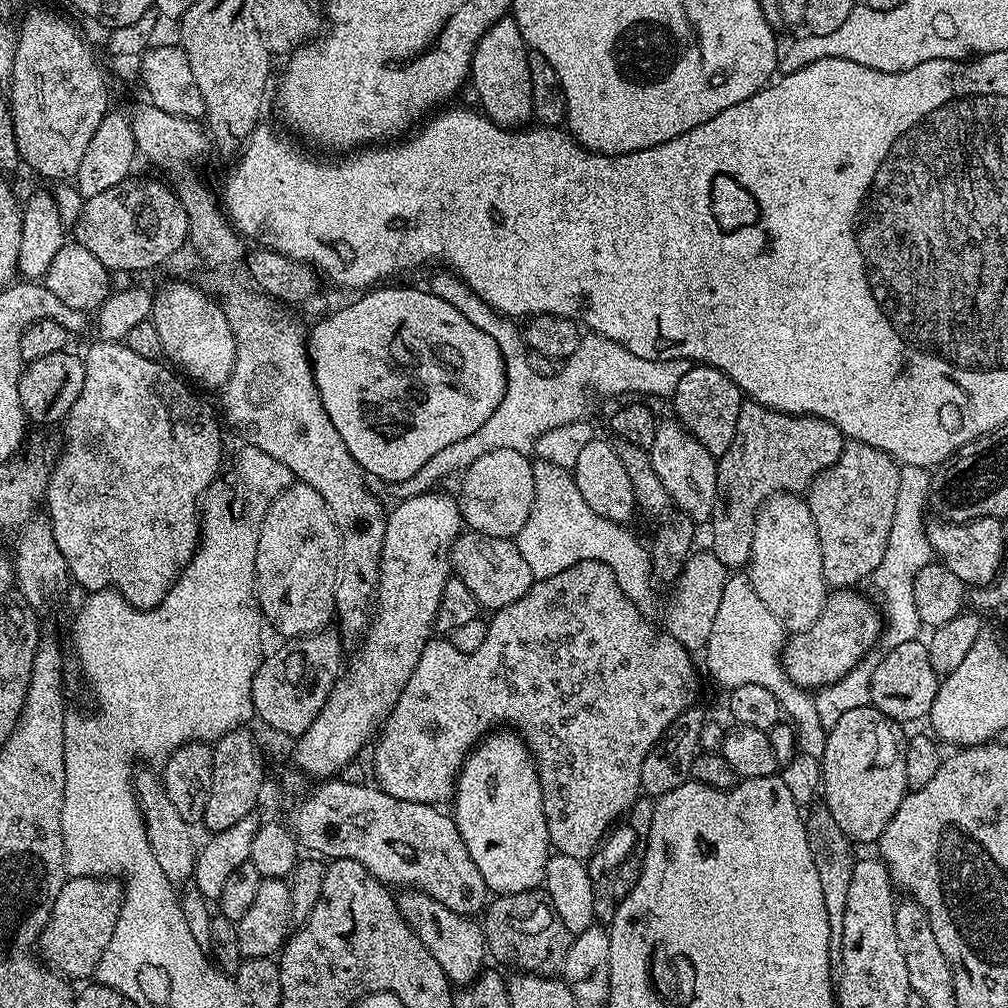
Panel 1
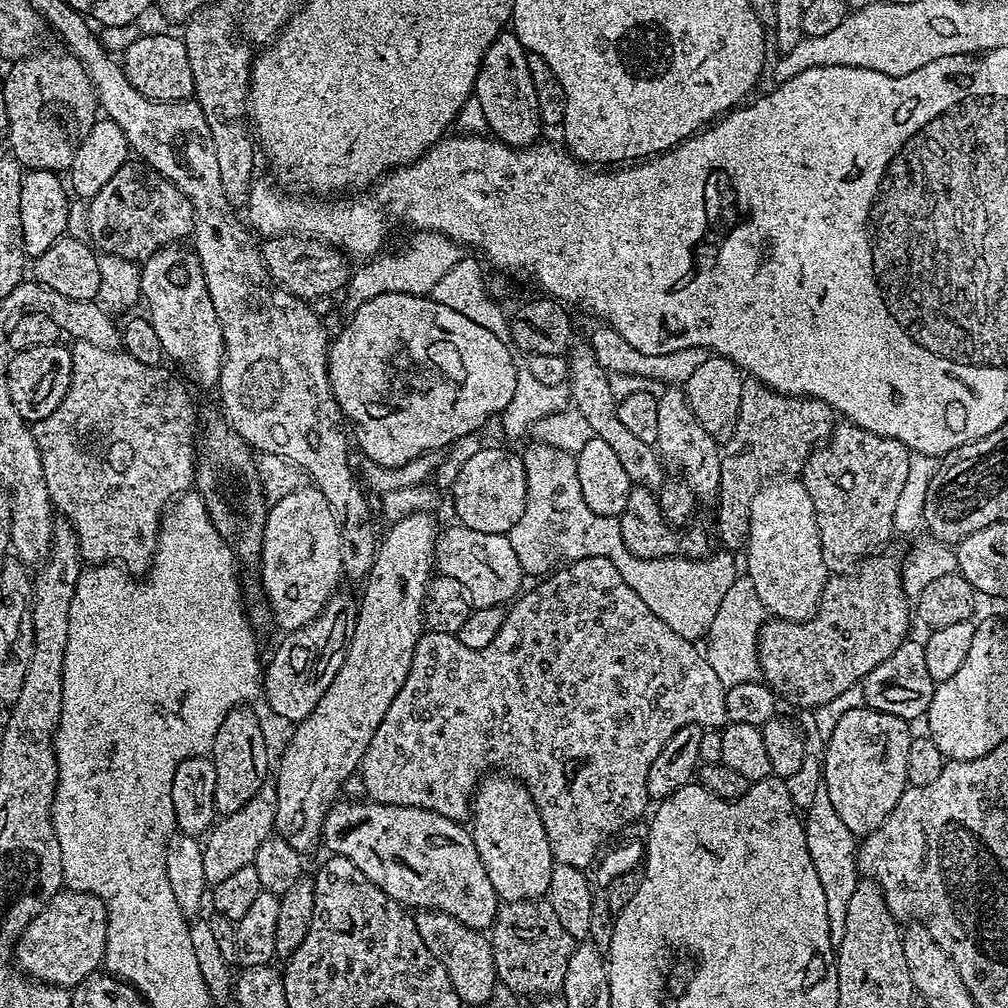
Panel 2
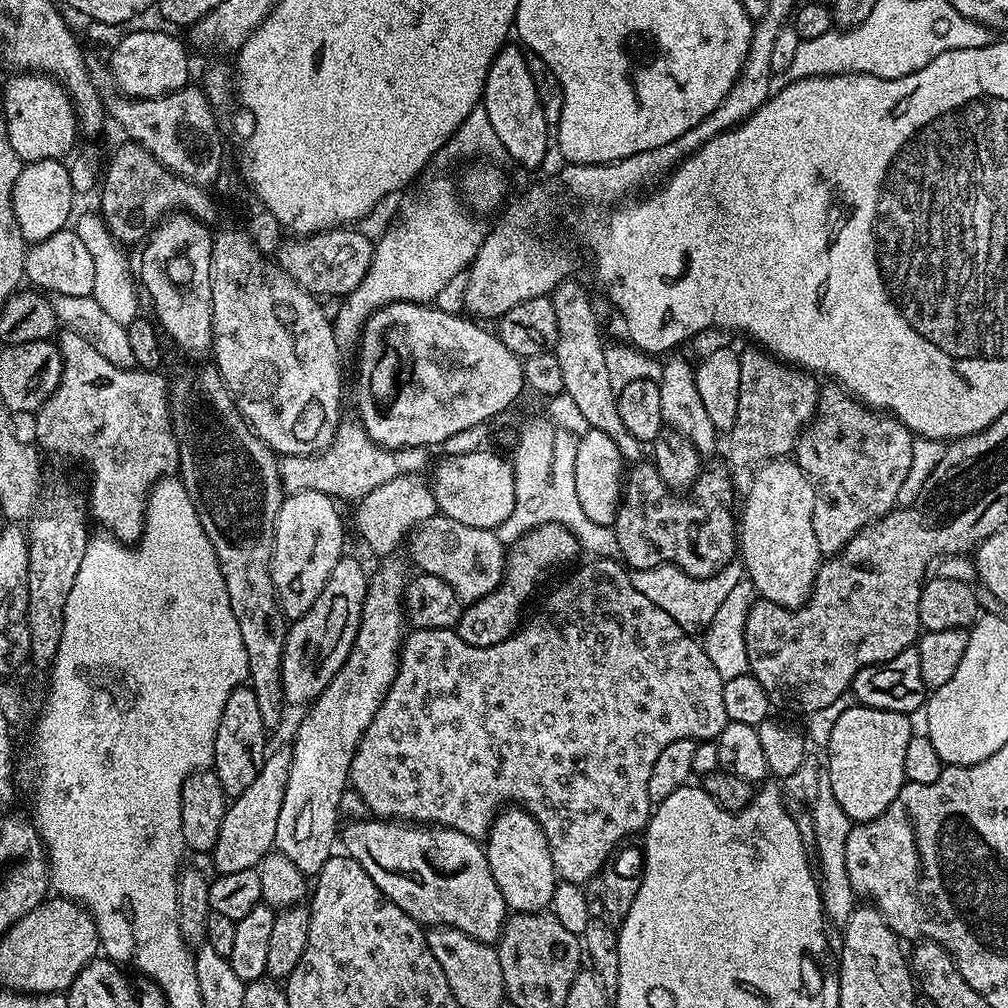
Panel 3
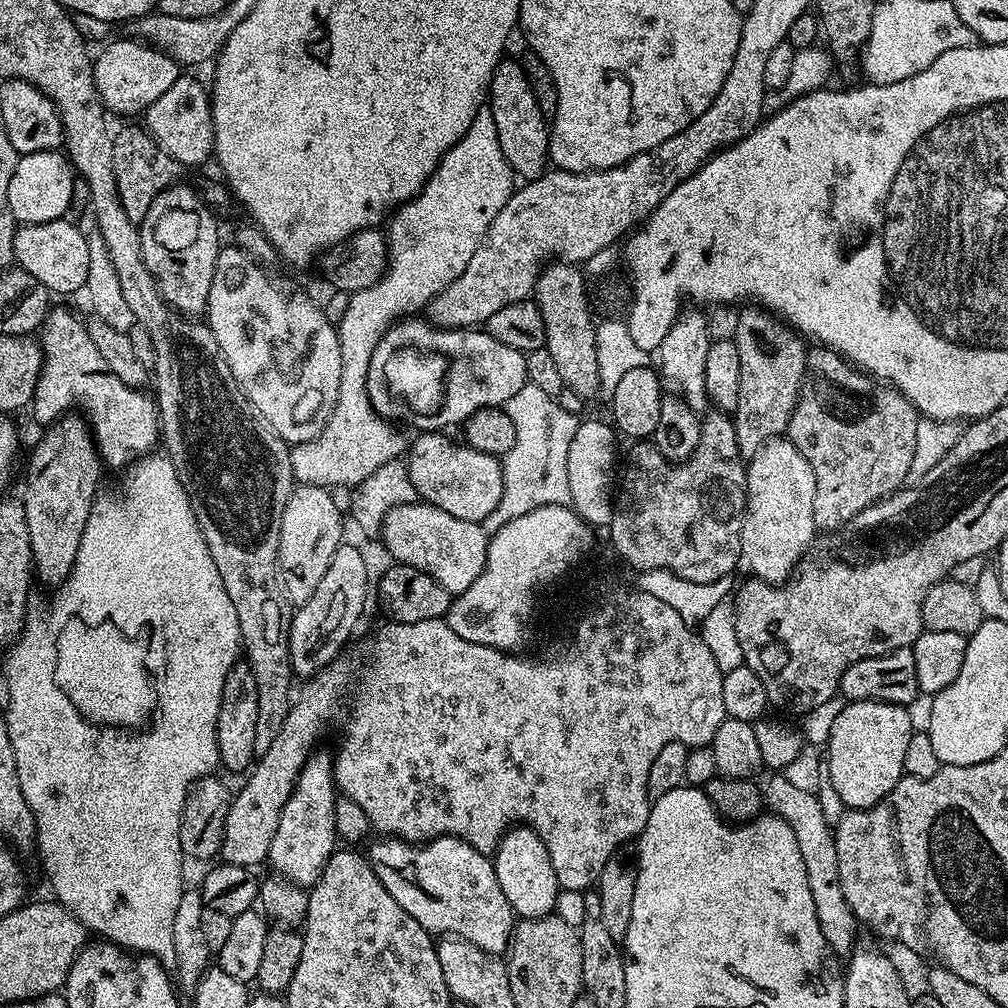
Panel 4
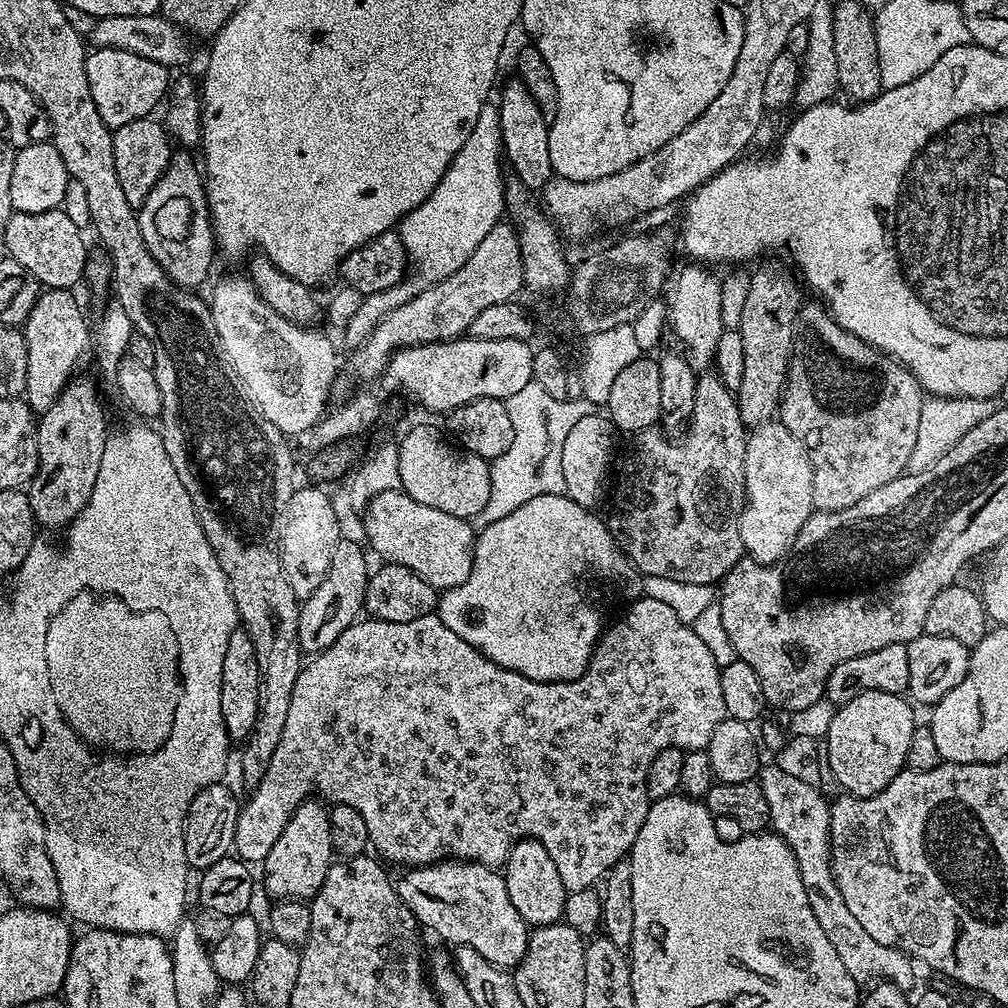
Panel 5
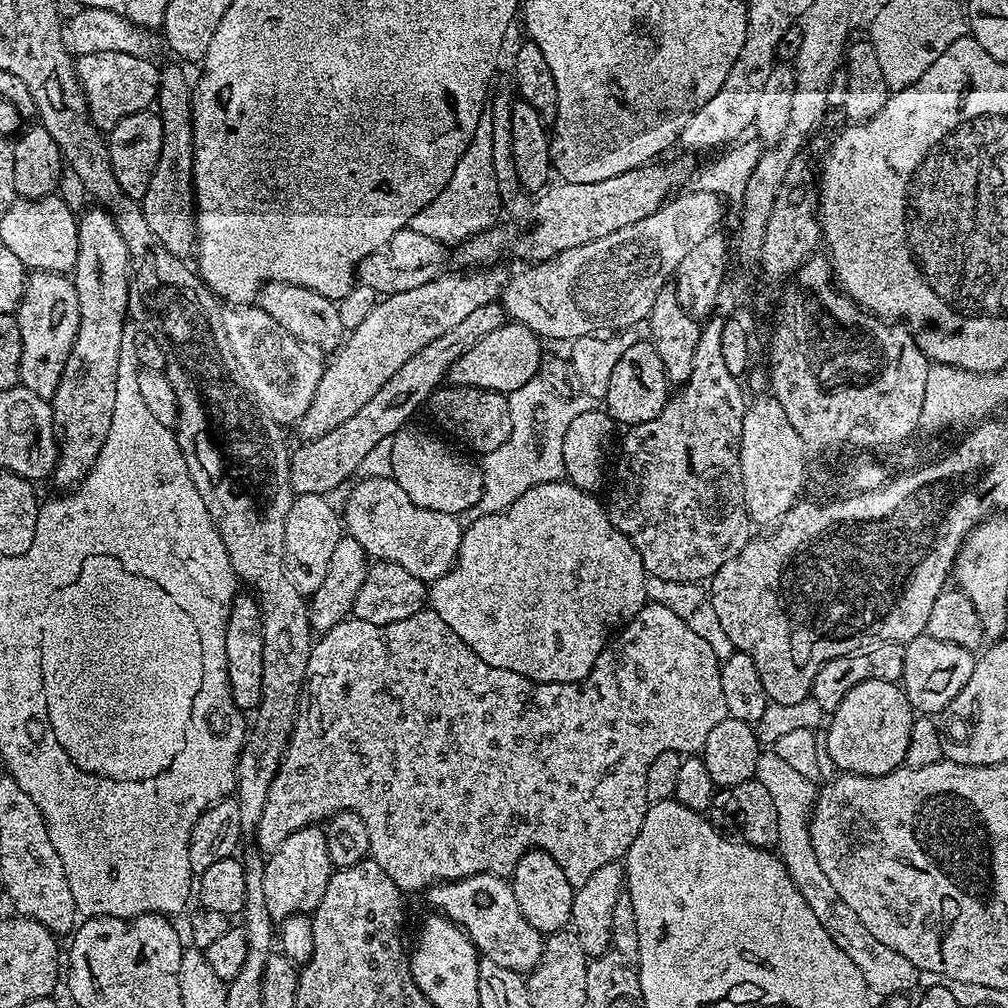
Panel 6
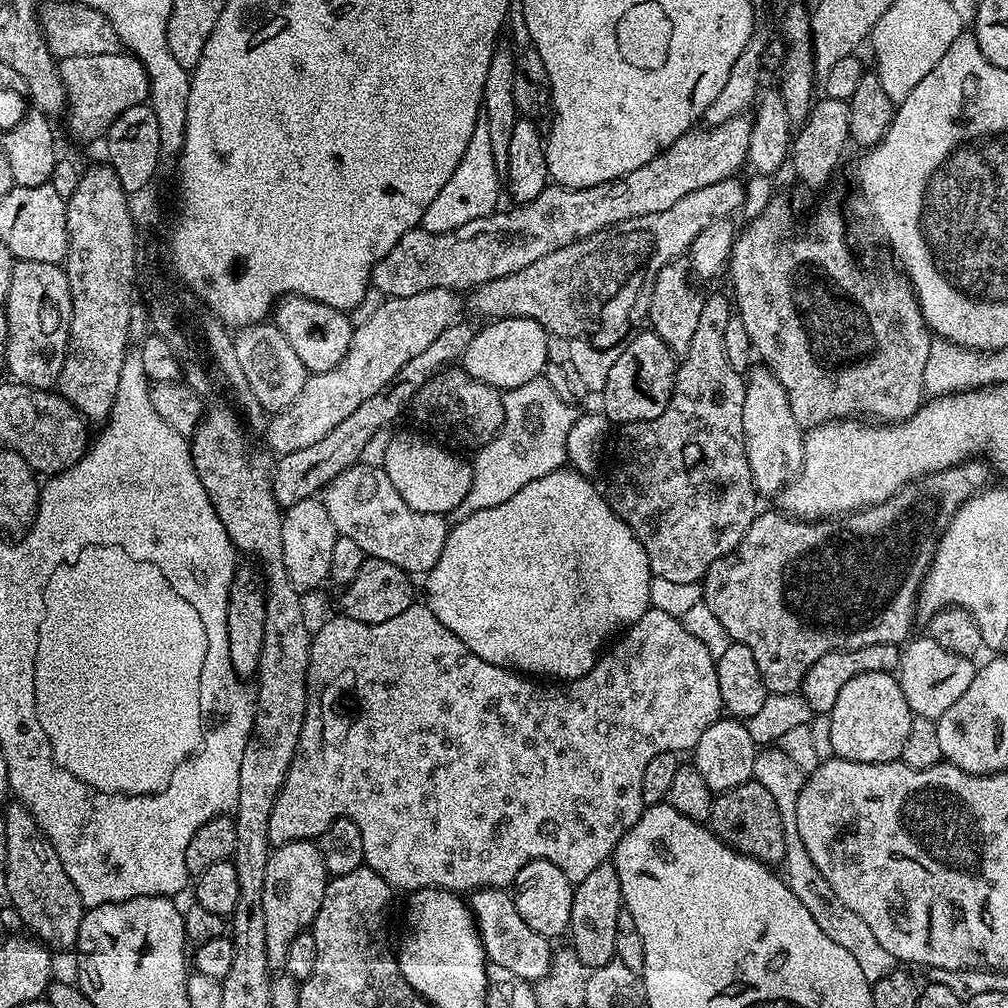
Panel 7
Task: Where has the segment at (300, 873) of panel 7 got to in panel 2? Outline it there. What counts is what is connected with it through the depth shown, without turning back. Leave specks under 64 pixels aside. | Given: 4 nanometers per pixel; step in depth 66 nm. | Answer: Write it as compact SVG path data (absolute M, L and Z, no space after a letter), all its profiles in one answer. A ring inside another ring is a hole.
M431 511L411 513L395 521L385 536L383 533L372 568L362 584L364 597L358 600L354 612L354 627L350 632L342 666L338 674L334 674L334 682L326 686L326 694L318 698L318 706L314 706L314 710L310 710L310 714L306 714L306 718L293 727L296 729L284 748L284 757L277 768L275 765L275 831L301 854L314 851L316 844L318 848L324 834L324 819L334 801L341 795L341 784L358 772L360 759L370 746L370 738L374 738L374 730L378 730L382 718L386 718L390 702L394 702L402 682L406 682L406 674L410 674L414 646L418 646L426 631L424 599L428 597L428 586L434 575L438 527L432 521L432 515Z

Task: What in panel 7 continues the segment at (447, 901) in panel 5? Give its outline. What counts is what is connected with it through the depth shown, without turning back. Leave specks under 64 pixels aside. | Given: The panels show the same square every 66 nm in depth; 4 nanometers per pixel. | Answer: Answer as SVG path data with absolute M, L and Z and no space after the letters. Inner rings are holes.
M478 888L470 896L470 907L473 916L476 917L476 926L480 929L480 940L484 943L484 955L489 961L498 966L506 966L510 974L518 974L518 978L535 982L551 970L554 948L551 948L549 937L538 934L538 930L530 930L526 922L522 919L522 914L518 914L518 906L515 899L503 888Z

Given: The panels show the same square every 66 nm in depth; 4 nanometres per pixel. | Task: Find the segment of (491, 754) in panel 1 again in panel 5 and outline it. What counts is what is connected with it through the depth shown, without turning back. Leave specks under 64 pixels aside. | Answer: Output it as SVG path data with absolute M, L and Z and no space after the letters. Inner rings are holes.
M519 840L502 866L502 875L506 882L506 894L510 894L510 902L514 902L514 910L522 914L528 925L541 928L561 923L569 892L564 889L562 874L558 866L554 866L554 858L546 854L546 846L536 840Z

